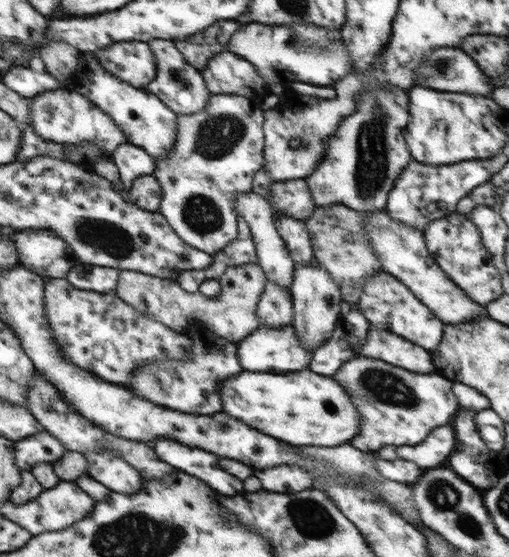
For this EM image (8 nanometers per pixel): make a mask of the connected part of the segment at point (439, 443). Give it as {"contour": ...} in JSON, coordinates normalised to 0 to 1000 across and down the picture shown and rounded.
{"contour":[[[882,759],[853,770],[837,786],[837,795],[825,795],[813,803],[754,801],[743,817],[747,824],[811,826],[813,831],[825,833],[835,842],[857,840],[880,824],[896,797],[894,774],[888,761]]]}

